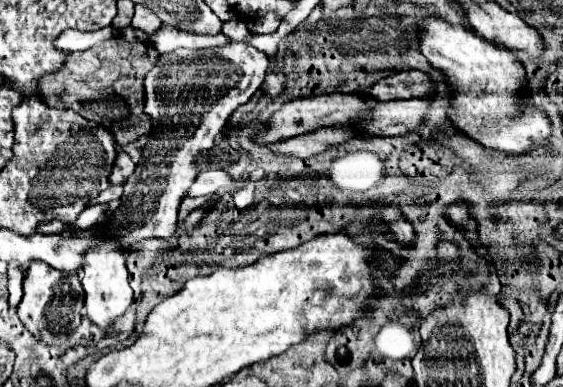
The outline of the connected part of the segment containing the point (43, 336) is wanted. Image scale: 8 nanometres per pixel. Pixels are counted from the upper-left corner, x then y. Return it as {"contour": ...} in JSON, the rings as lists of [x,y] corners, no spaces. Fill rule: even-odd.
{"contour":[[[33,260],[23,280],[23,300],[19,304],[19,316],[27,330],[43,344],[63,344],[81,322],[85,292],[75,272],[61,272],[41,260]]]}

